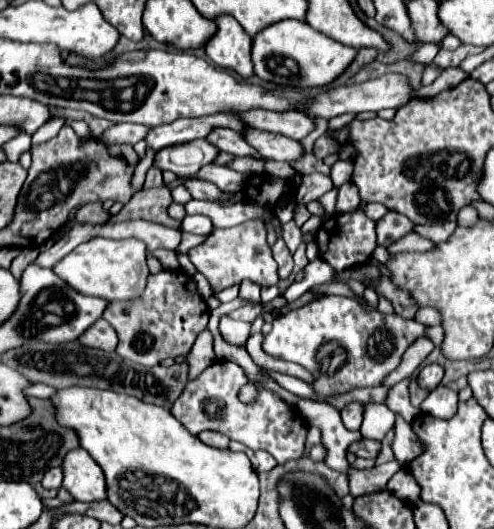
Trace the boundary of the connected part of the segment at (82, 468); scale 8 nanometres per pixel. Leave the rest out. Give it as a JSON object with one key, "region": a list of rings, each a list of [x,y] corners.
{"region":[[[84,448],[68,452],[62,462],[62,470],[64,470],[62,486],[74,496],[74,500],[78,502],[106,500],[108,494],[104,472]]]}

